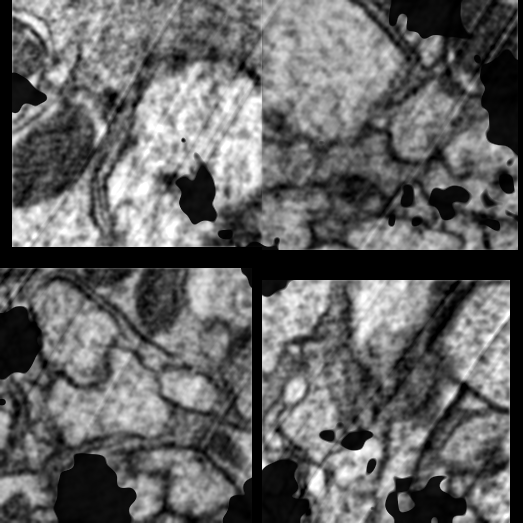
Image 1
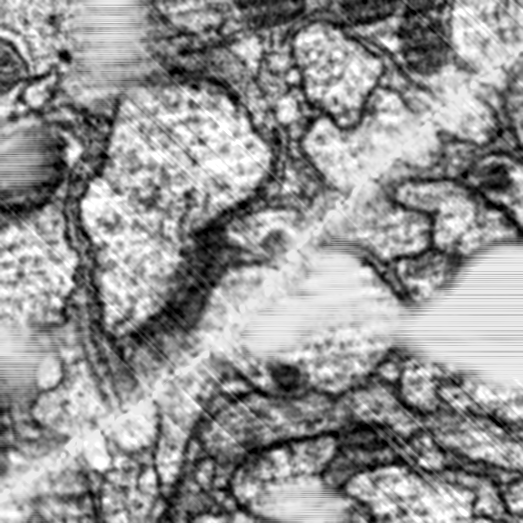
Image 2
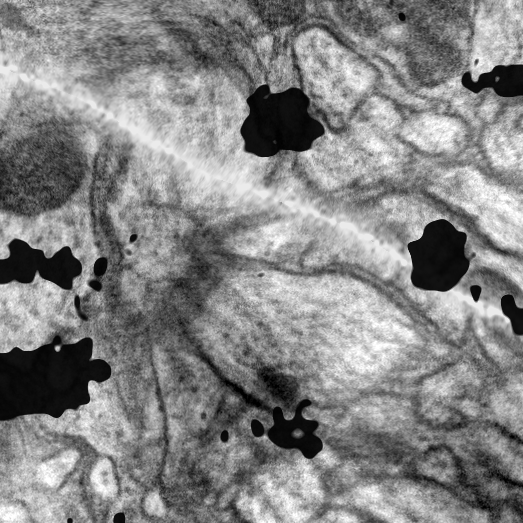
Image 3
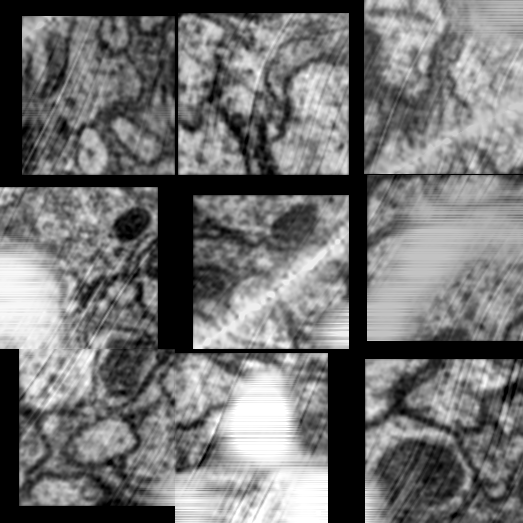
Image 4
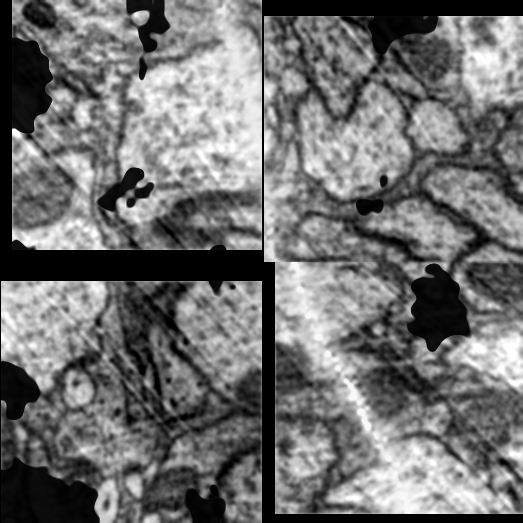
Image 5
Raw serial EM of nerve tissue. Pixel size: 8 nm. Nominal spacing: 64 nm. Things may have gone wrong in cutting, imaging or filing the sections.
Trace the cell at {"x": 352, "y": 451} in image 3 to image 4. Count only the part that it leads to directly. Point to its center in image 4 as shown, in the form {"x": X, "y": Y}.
{"x": 202, "y": 289}

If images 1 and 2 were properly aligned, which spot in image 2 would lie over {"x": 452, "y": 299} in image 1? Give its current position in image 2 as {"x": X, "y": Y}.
{"x": 203, "y": 284}

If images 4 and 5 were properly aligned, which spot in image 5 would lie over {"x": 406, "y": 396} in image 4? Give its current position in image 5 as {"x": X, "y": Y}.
{"x": 477, "y": 233}

